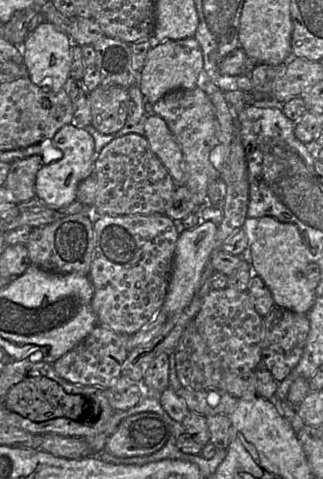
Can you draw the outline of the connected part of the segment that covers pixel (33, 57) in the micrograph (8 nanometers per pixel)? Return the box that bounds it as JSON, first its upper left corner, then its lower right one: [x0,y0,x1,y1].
[21,21,72,90]

